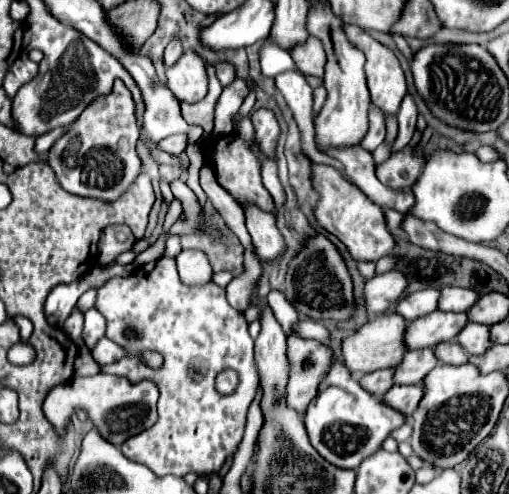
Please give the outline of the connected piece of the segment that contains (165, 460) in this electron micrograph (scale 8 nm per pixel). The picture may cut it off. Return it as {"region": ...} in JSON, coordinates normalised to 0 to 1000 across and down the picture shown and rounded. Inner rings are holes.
{"region":[[[316,520],[301,532],[277,536],[273,545],[265,545],[265,553],[250,561],[218,561],[210,577],[194,581],[187,621],[210,646],[206,680],[251,713],[238,731],[202,743],[202,755],[226,755],[250,763],[257,775],[297,767],[308,775],[316,791],[308,820],[312,852],[297,864],[297,872],[289,868],[285,877],[273,877],[238,901],[246,925],[289,941],[312,966],[320,962],[363,966],[371,953],[383,953],[391,962],[426,957],[442,937],[442,929],[462,917],[477,885],[485,828],[501,804],[501,787],[509,775],[509,751],[501,747],[501,719],[497,719],[497,686],[489,682],[485,650],[470,630],[462,630],[446,613],[442,585],[426,581],[422,573],[399,581],[367,581],[352,569],[344,524]],[[246,662],[261,662],[269,670],[269,686],[248,686]],[[281,711],[308,711],[312,719],[320,719],[320,739],[312,747],[289,743],[273,727],[273,715]],[[438,747],[462,747],[470,755],[470,783],[454,804],[438,804],[422,791],[422,763]]]}

